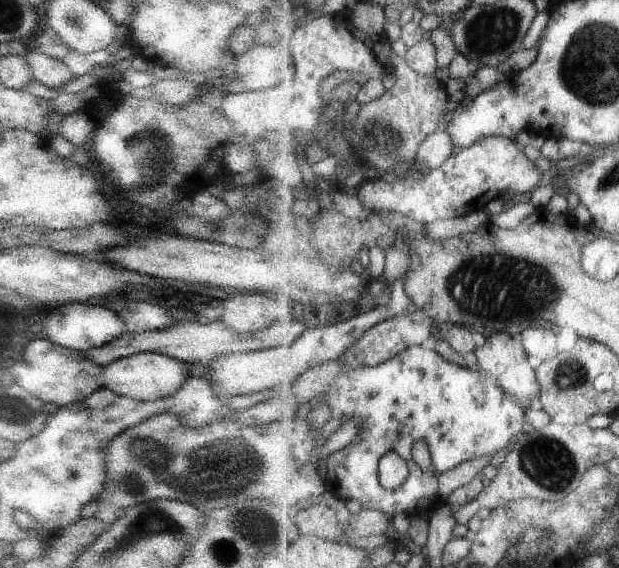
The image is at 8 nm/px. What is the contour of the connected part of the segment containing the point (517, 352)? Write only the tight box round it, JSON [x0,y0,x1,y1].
[475,331,542,410]

